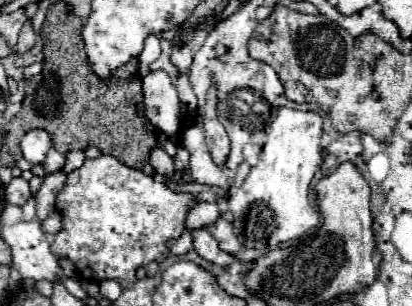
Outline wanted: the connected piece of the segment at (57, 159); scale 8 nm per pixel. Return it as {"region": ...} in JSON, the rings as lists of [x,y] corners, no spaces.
{"region":[[[49,149],[47,157],[45,157],[45,161],[43,161],[43,169],[45,169],[45,173],[61,171],[63,163],[65,163],[65,155],[61,155],[61,153],[55,151],[55,149]]]}

